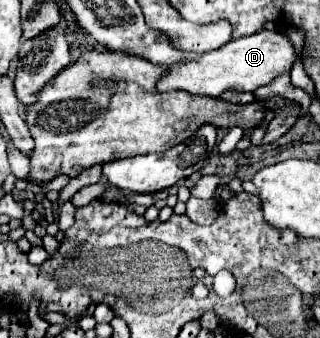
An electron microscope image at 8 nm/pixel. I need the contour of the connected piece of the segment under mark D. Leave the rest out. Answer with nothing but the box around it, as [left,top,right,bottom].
[160,30,300,96]

